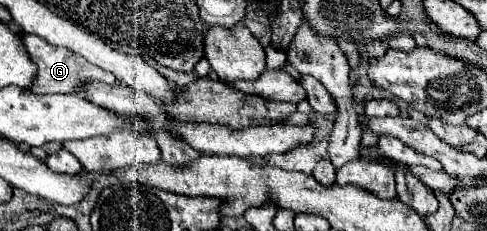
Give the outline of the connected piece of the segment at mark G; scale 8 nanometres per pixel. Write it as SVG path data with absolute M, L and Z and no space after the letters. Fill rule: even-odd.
M22 34L22 42L24 42L24 46L26 46L30 58L32 58L32 60L36 62L36 66L38 66L36 80L34 80L34 84L32 84L32 88L30 88L30 90L36 92L36 94L54 94L54 92L64 92L64 94L66 94L66 92L76 92L78 86L82 86L82 84L88 82L88 80L100 80L100 82L104 82L104 84L114 84L114 82L116 82L116 78L114 78L110 72L106 72L106 70L102 70L102 68L90 64L88 60L82 60L82 56L78 56L78 54L74 54L74 52L70 52L70 50L52 46L52 44L48 44L46 40L42 40L42 38L38 38L38 36Z

